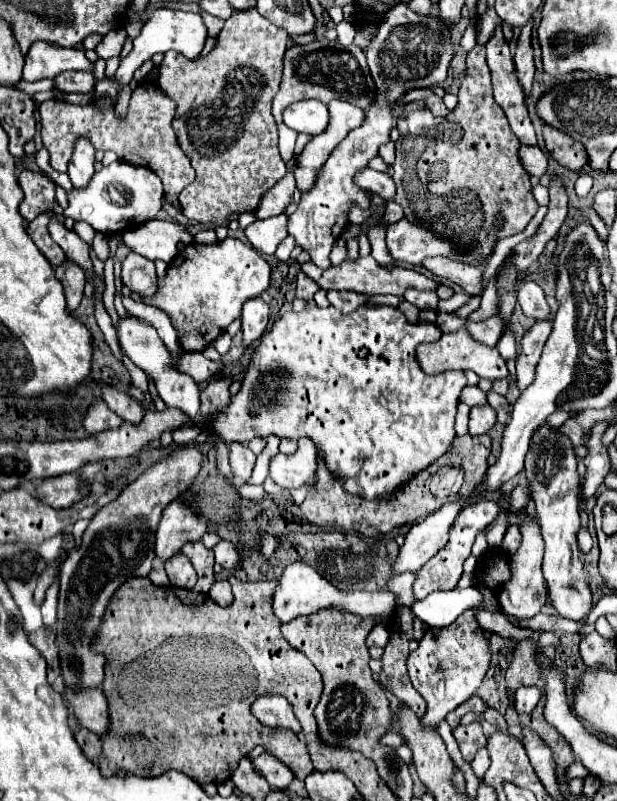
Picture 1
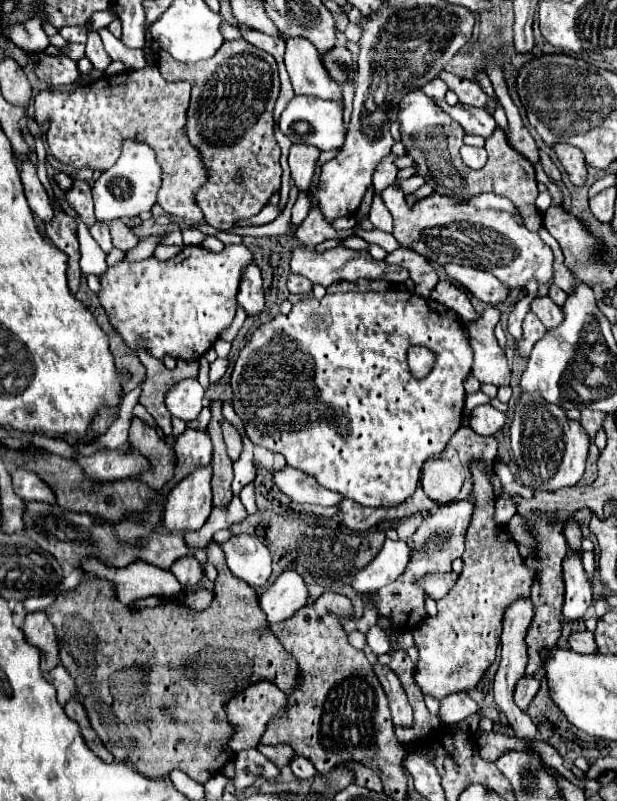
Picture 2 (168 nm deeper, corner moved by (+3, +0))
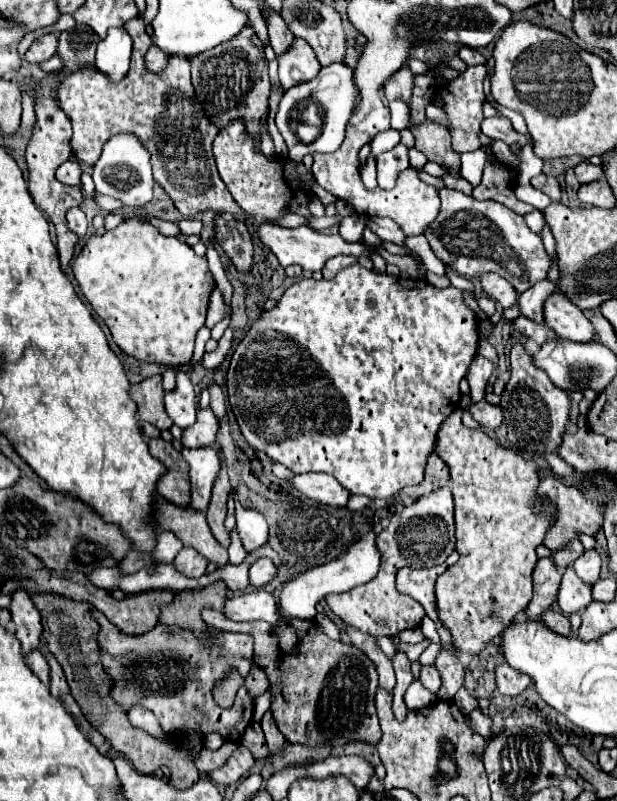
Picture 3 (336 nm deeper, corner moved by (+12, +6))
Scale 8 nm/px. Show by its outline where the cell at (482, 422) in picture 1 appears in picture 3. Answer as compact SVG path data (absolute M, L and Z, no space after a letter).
M485 400L477 402L477 404L471 404L469 406L469 412L471 416L483 426L483 428L497 428L501 422L503 422L503 412L499 406L493 406Z

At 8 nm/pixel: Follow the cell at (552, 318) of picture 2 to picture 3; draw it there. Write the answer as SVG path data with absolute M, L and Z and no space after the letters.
M553 292L549 300L545 300L545 324L561 338L569 338L575 342L585 342L595 338L595 330L585 314L561 292Z

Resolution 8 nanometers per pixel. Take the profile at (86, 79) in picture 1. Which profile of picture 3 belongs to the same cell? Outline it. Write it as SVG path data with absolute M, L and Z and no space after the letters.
M45 34L31 44L31 48L25 54L25 60L31 64L41 64L47 62L51 56L55 56L55 52L57 52L57 36Z

